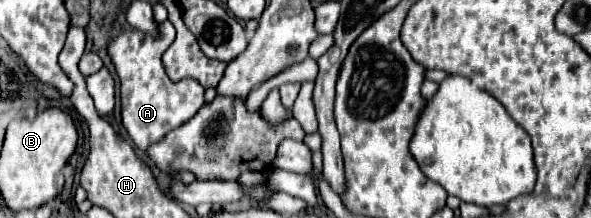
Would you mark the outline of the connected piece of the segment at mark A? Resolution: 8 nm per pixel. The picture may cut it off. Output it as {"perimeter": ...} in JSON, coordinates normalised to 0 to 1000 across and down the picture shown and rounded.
{"perimeter":[[[277,96],[271,115],[267,179],[244,161],[240,142],[210,142],[183,206],[183,243],[206,372],[206,564],[234,683],[250,683],[254,665],[277,638],[284,601],[332,528],[345,472],[345,399],[338,399],[338,381],[328,362],[291,381],[274,307],[274,243],[291,206],[294,170],[298,133],[288,96]]]}

